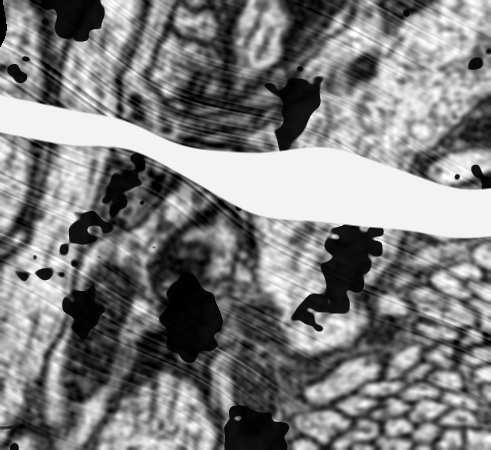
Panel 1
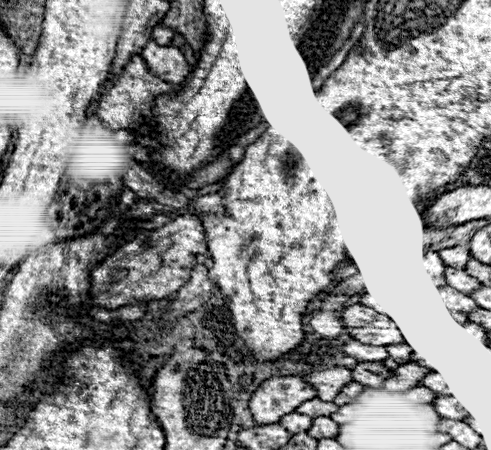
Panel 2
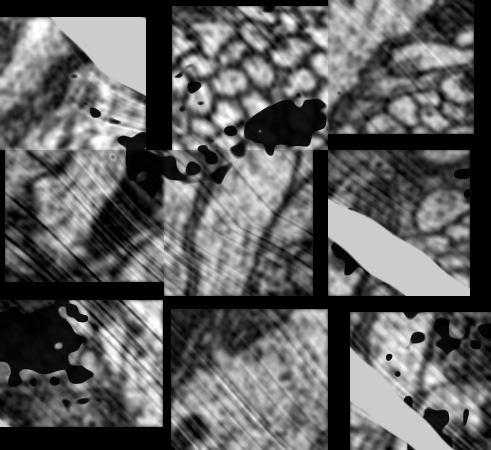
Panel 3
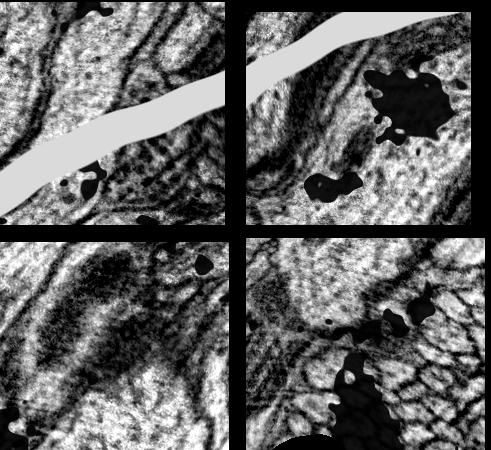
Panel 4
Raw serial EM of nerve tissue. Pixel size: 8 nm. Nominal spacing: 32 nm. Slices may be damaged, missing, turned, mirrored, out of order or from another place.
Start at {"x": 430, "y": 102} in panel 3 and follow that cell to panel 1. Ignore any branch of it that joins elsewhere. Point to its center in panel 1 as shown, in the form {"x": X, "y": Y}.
{"x": 468, "y": 271}

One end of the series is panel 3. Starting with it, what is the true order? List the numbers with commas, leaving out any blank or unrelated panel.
3, 2, 4, 1

